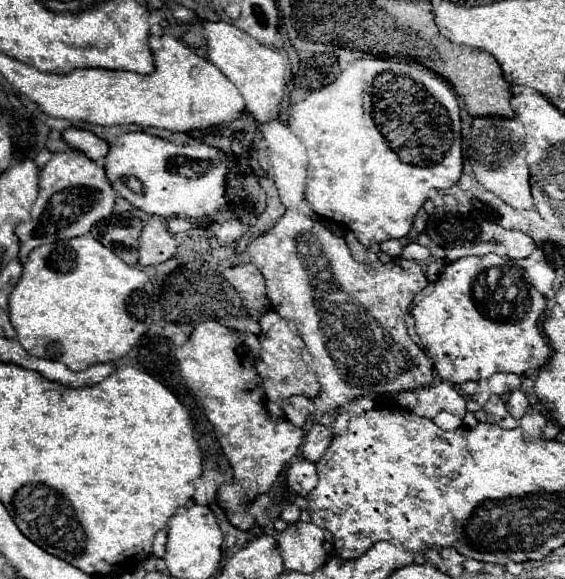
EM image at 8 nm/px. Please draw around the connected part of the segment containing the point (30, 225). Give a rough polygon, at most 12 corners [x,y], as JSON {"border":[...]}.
{"border":[[80,150],[40,170],[18,260],[112,212],[104,168]]}

